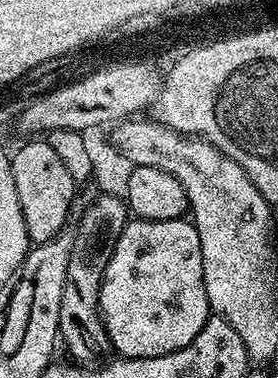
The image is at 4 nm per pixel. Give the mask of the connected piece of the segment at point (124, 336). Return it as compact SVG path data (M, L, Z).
M187 217L174 220L146 220L145 218L129 220L112 246L112 255L106 264L100 285L100 319L104 322L103 333L106 338L108 334L113 348L116 349L115 353L122 358L149 358L150 356L166 356L170 352L178 352L182 348L186 348L186 344L190 344L190 340L194 340L194 336L198 336L198 332L202 332L208 317L210 317L210 309L207 302L206 284L203 283L202 244L198 240L196 227Z

